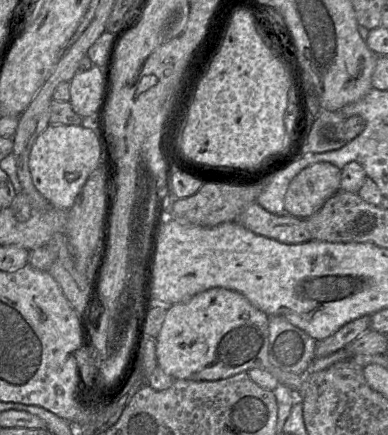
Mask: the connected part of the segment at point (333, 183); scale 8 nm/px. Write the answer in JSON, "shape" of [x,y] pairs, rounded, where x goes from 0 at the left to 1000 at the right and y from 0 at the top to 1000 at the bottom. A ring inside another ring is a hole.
{"shape":[[[817,372],[776,391],[745,421],[735,490],[789,503],[876,437],[879,389],[848,372]]]}

